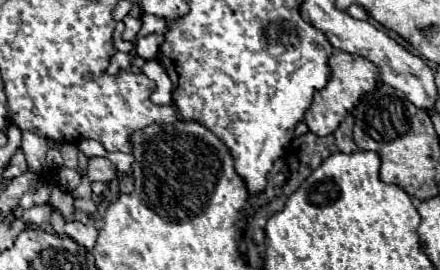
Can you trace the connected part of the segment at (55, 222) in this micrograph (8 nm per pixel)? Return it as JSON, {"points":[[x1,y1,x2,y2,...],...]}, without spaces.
{"points":[[51,213,51,225,57,233,69,235,71,239,85,245,87,249,91,249,95,245,97,235,99,235,99,229,97,229,93,217,89,217,87,223,81,223,81,221,65,221,59,213]]}

